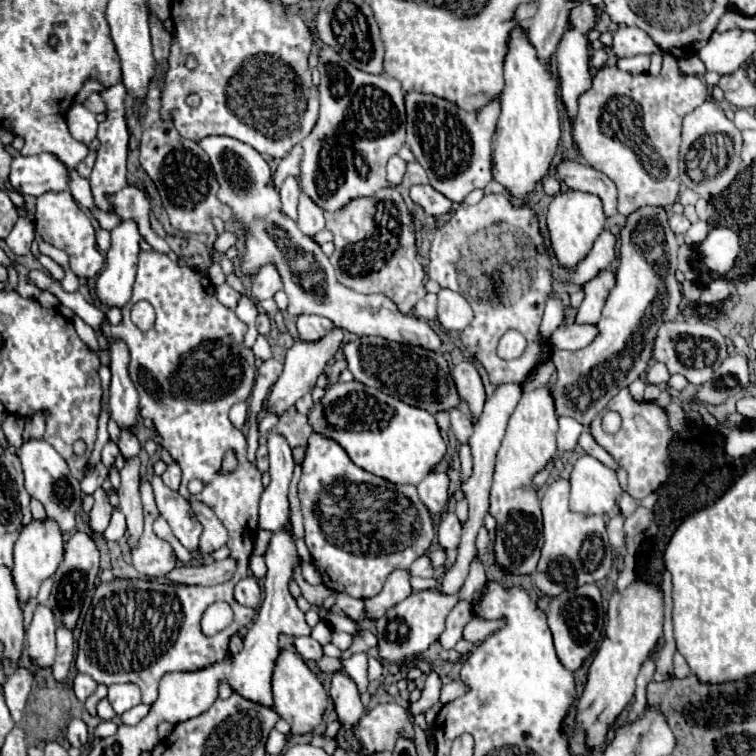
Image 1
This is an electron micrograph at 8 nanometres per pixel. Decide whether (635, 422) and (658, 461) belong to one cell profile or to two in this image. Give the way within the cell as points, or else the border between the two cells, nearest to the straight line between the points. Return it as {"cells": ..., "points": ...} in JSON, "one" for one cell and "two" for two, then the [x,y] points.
{"cells":"one","points":[[653,441]]}

